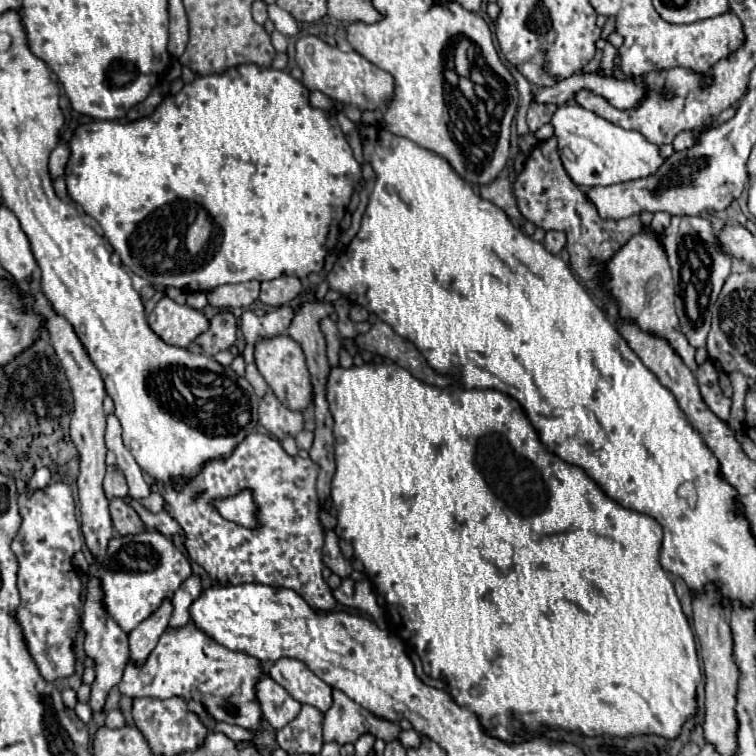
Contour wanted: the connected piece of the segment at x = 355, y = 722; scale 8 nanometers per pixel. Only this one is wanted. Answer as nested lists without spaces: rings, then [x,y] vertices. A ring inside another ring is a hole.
[[[333,689],[333,705],[331,709],[325,713],[325,723],[323,723],[323,739],[325,741],[337,741],[339,745],[345,743],[355,743],[359,735],[363,733],[373,733],[375,737],[381,737],[383,741],[391,741],[391,739],[399,739],[405,747],[417,747],[417,743],[421,743],[419,733],[417,731],[403,731],[399,725],[383,721],[379,717],[375,717],[373,713],[365,711],[361,705],[357,705],[353,699],[349,699],[343,691]]]

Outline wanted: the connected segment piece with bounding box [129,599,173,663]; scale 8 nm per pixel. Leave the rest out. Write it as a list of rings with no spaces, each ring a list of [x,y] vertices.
[[[163,599],[163,603],[159,605],[159,609],[149,619],[141,621],[129,633],[129,651],[131,651],[131,659],[133,661],[143,663],[147,659],[149,651],[153,651],[153,647],[159,641],[159,637],[167,629],[167,623],[171,619],[171,613],[173,613],[171,601],[169,599]]]

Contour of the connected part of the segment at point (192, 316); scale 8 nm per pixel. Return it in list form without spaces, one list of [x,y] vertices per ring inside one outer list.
[[[163,297],[151,315],[147,317],[149,327],[169,345],[187,347],[205,327],[209,325],[207,317],[191,309],[189,305],[177,305],[173,299]]]

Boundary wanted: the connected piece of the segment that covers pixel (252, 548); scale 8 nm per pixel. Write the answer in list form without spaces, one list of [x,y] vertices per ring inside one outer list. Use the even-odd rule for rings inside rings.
[[[249,433],[229,457],[207,461],[201,471],[179,485],[179,479],[171,479],[169,483],[161,483],[161,493],[165,497],[165,511],[181,525],[185,531],[185,549],[197,565],[201,565],[215,581],[225,585],[239,583],[263,583],[271,587],[285,587],[299,593],[311,609],[315,611],[333,611],[337,601],[331,595],[329,585],[325,583],[321,569],[321,549],[323,549],[323,527],[319,523],[319,499],[315,493],[315,479],[319,473],[319,465],[311,459],[303,459],[299,455],[291,457],[285,453],[281,443],[271,435]],[[241,491],[251,491],[253,501],[257,505],[257,521],[259,527],[247,529],[233,521],[227,521],[219,515],[213,501],[233,497]]]

